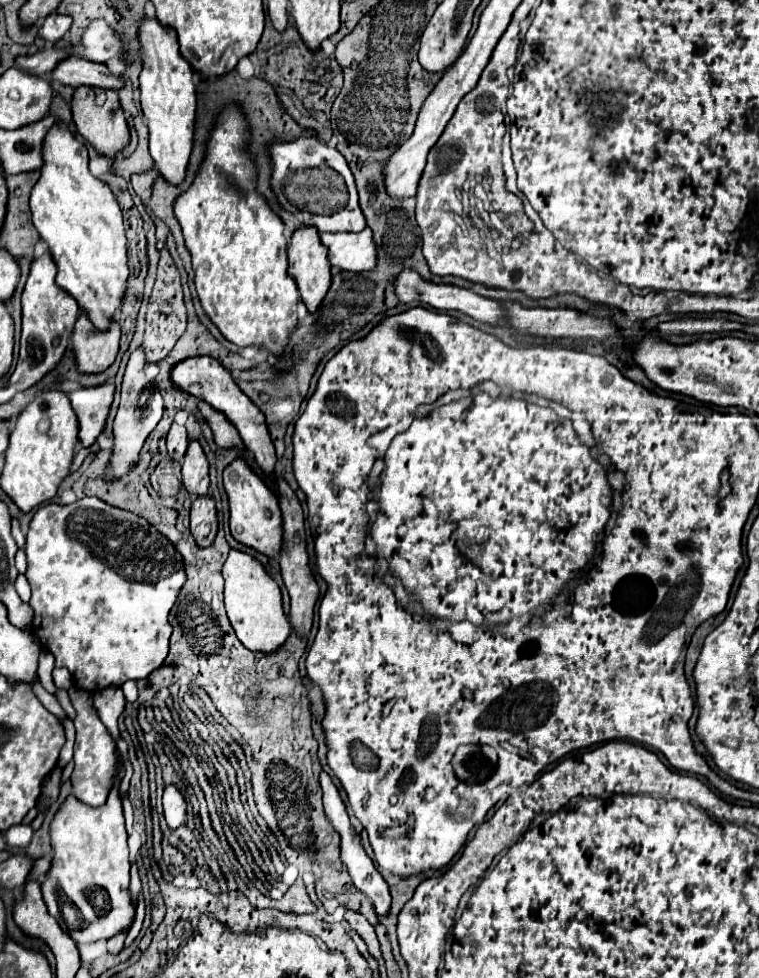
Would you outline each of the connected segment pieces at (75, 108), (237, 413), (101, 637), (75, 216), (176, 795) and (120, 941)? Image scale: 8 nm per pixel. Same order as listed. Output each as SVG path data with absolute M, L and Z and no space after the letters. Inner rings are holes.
M78 87L74 91L74 99L72 99L72 119L76 123L78 133L104 157L114 159L124 147L128 147L130 143L130 127L126 123L124 111L120 109L118 103L118 95L116 91L106 91L106 103L102 107L96 105L96 87Z
M192 357L192 359L184 359L178 365L172 367L170 371L170 379L176 387L180 387L182 391L206 401L208 405L212 405L214 409L222 411L238 429L238 433L242 435L242 441L246 443L246 449L254 455L254 461L258 463L262 475L270 475L270 483L274 483L274 467L278 463L274 445L270 441L268 435L268 427L264 421L264 415L260 413L260 409L240 391L240 387L234 383L232 375L228 369L224 369L216 359L212 357Z
M84 497L74 501L72 505L60 505L60 503L48 503L48 505L40 505L38 511L34 513L32 521L30 521L30 529L26 533L26 557L28 557L28 569L26 569L26 579L32 587L32 599L30 599L30 607L34 609L34 621L30 631L40 639L40 643L56 657L56 667L66 667L72 677L76 687L86 689L90 693L96 693L100 689L106 689L110 685L120 687L124 681L128 679L144 679L148 677L154 669L158 669L166 655L168 655L168 639L172 633L172 625L168 623L168 613L176 601L176 595L180 591L180 587L184 585L184 563L182 563L182 555L174 549L174 545L162 537L144 517L116 509L108 503L104 503L98 497Z
M56 121L46 133L42 159L40 179L30 195L34 227L48 243L48 251L58 265L56 283L88 311L90 321L98 329L106 329L108 321L120 309L124 283L128 279L120 205L110 187L88 171L88 149L84 141L70 129L62 129L62 121Z
M172 785L166 787L162 803L164 803L164 817L166 817L168 827L178 829L186 821L186 803L184 803L180 791Z
M123 931L107 941L107 950L109 953L118 954L124 947L124 941L128 931Z

